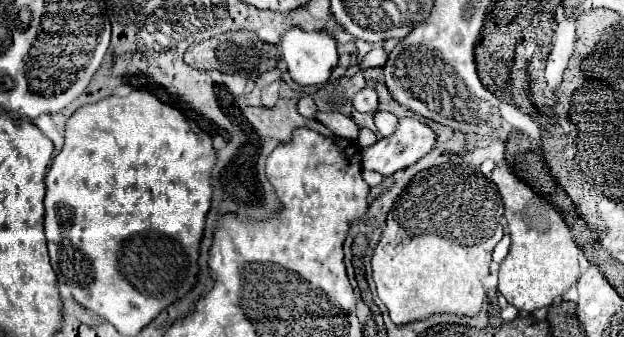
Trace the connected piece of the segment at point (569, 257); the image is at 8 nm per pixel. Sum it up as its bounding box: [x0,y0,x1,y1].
[492,163,580,312]

